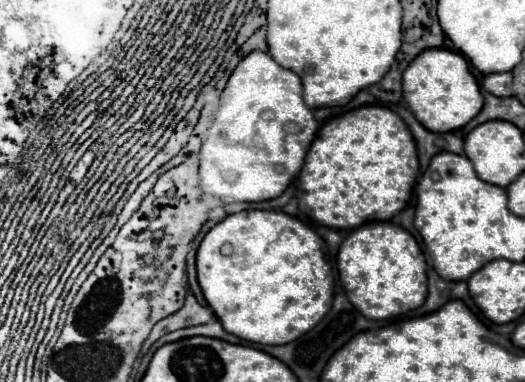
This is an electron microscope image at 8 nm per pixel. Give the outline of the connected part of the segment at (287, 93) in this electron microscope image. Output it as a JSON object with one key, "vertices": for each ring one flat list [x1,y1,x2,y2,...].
{"vertices":[[254,50,236,66,222,92,216,120,200,150,200,186,206,194,234,202,262,202,276,198,301,171,316,132,318,122,302,100,300,78,292,70,278,66,268,52]]}

